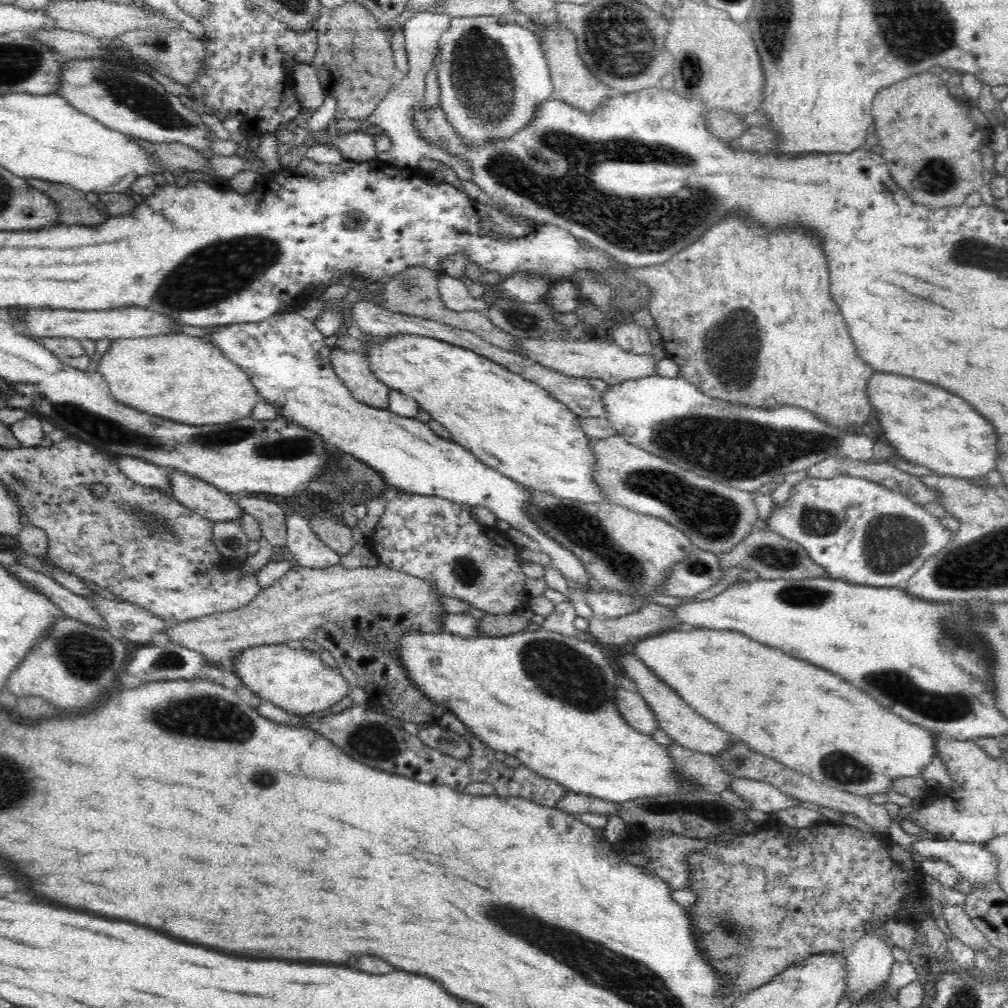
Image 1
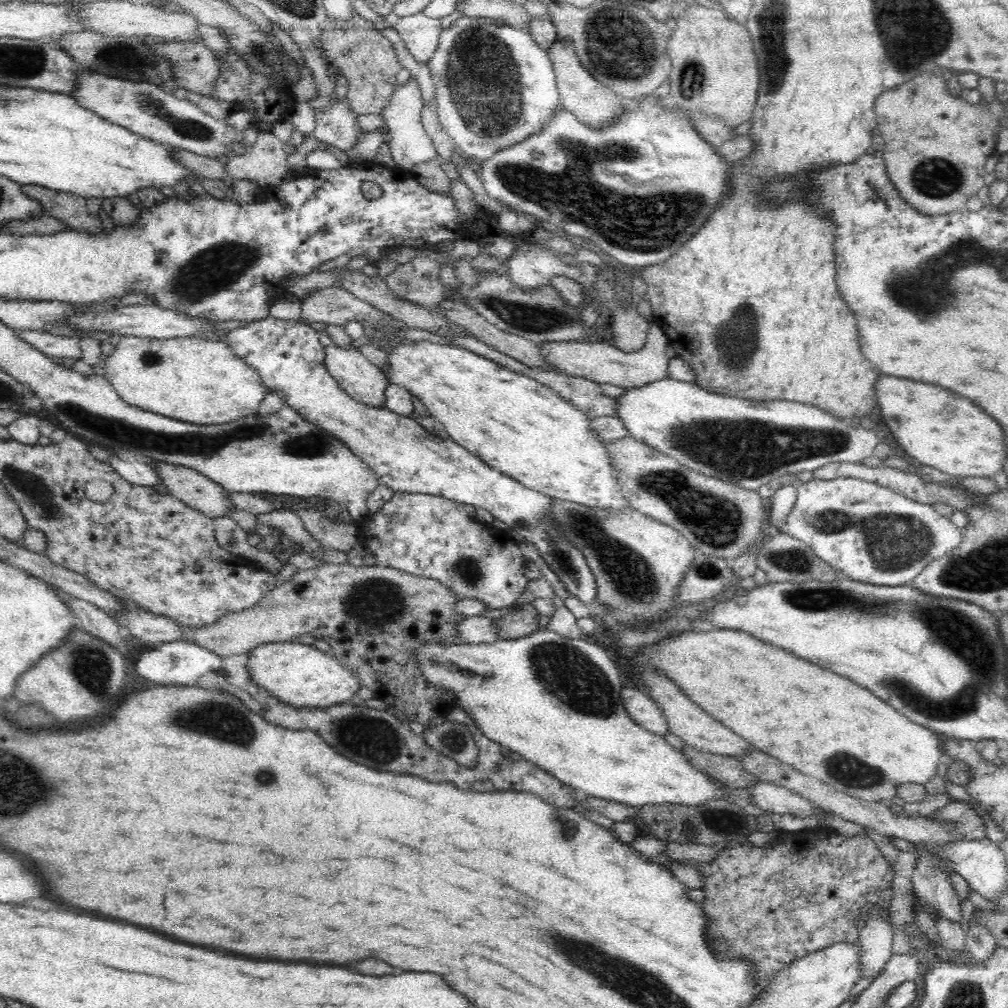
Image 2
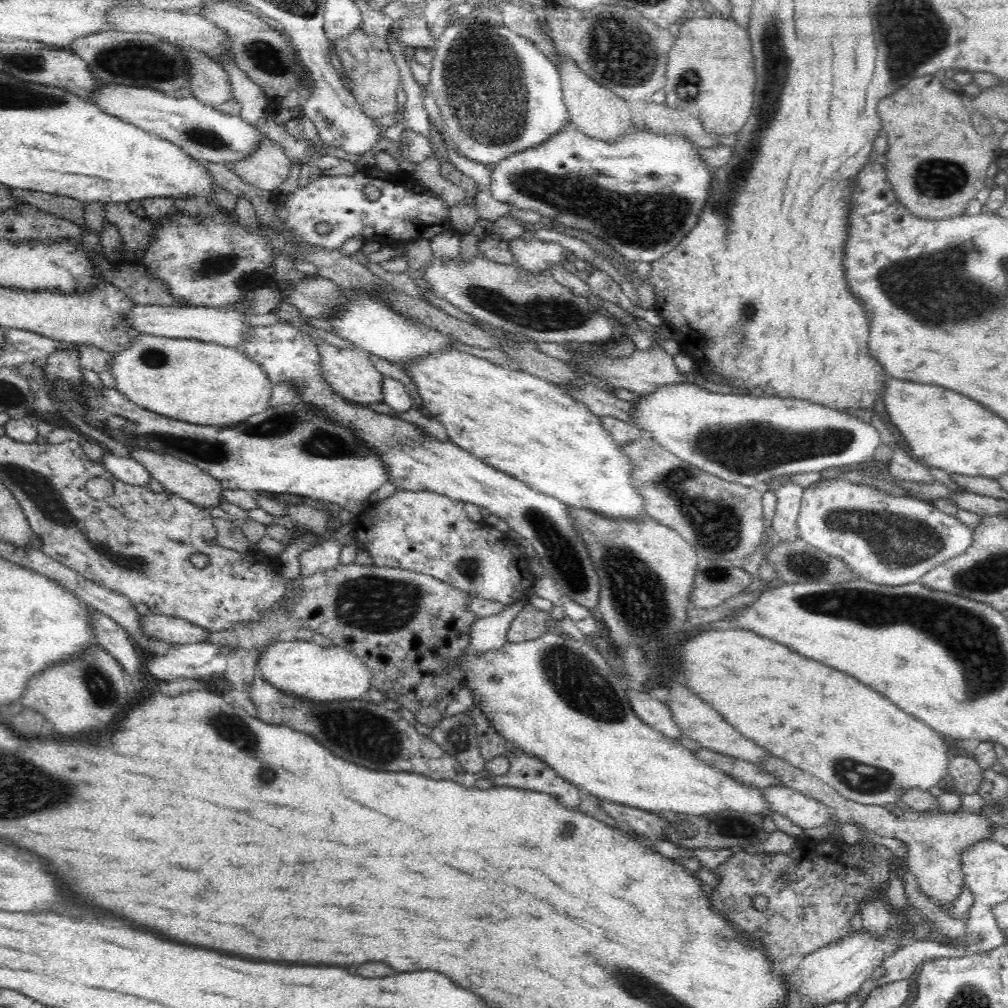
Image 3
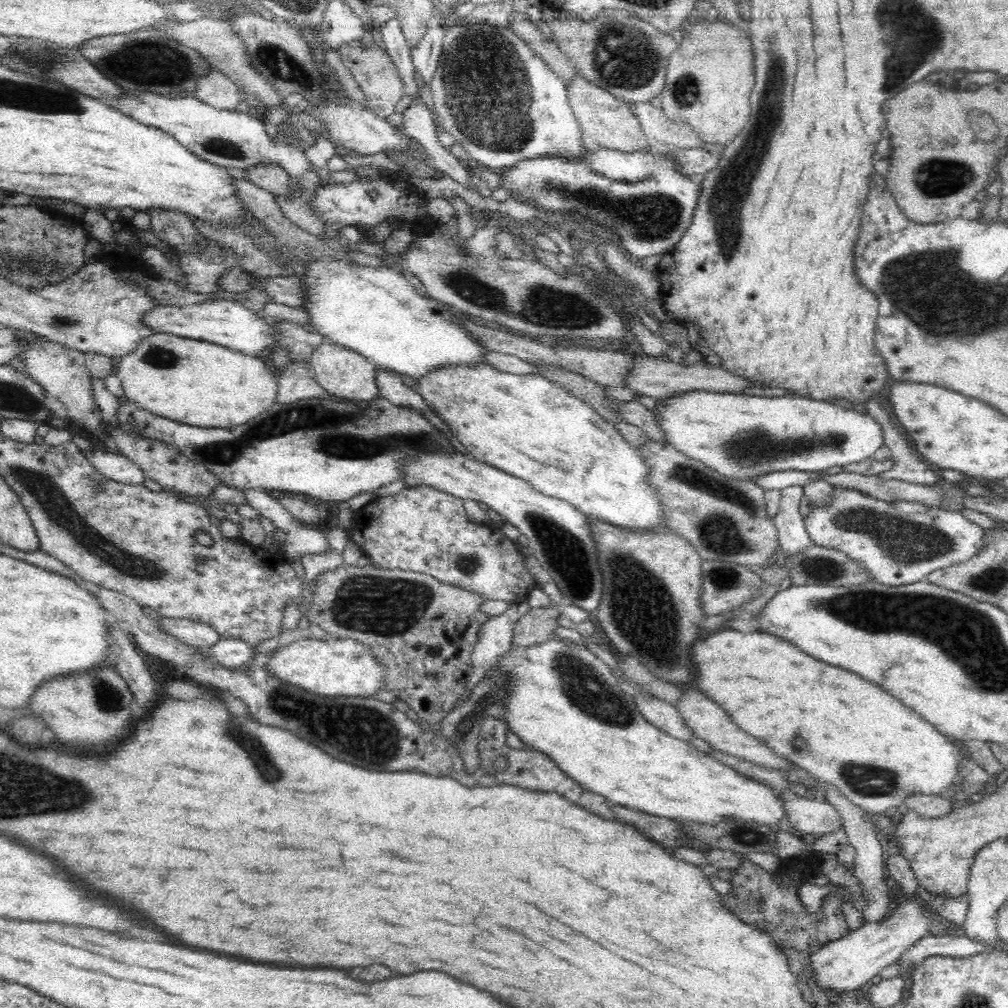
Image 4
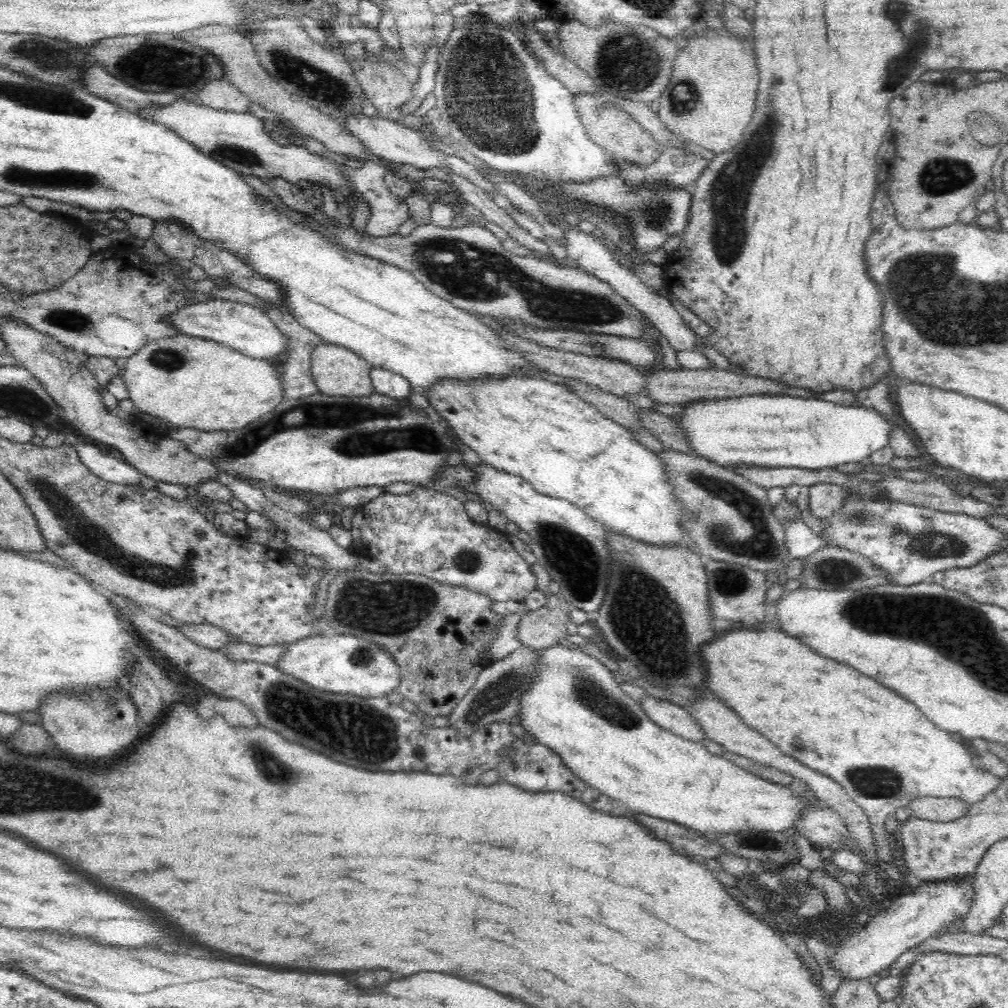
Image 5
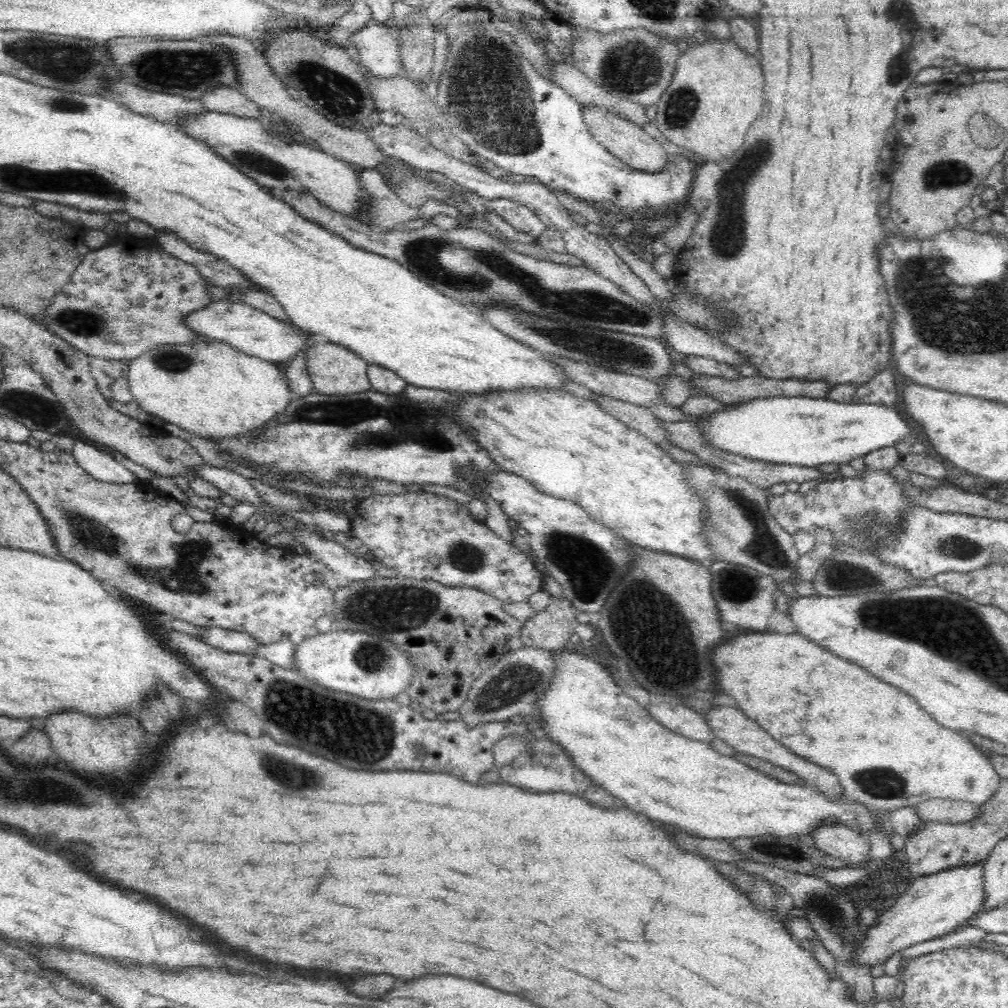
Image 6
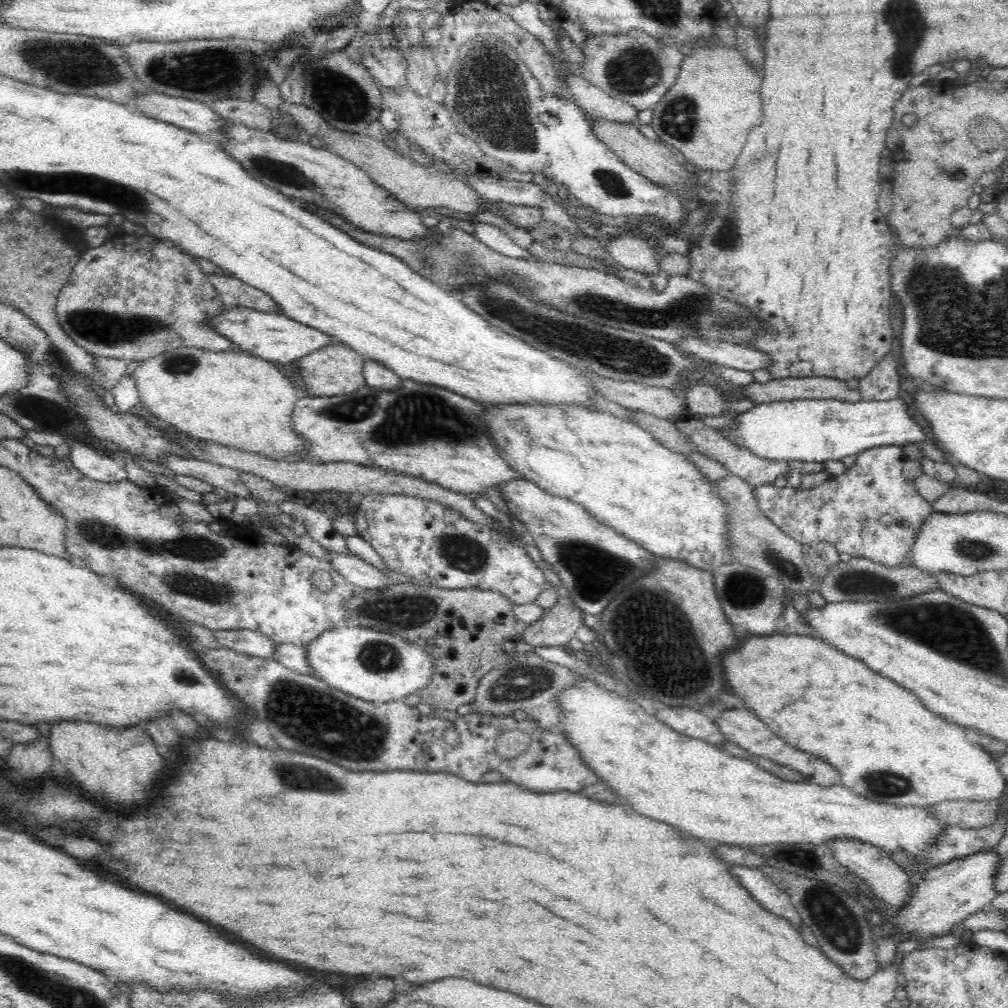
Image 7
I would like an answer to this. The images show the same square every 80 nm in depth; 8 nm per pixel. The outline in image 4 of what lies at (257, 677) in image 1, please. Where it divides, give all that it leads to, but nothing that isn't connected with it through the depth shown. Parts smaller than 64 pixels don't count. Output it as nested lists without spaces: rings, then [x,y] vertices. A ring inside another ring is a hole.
[[[331,637],[328,640],[300,638],[294,642],[282,646],[272,653],[266,669],[278,679],[294,684],[304,690],[308,690],[316,695],[322,696],[345,696],[345,697],[372,697],[384,689],[384,676],[386,676],[386,667],[378,663],[376,655],[366,647],[364,643],[354,641],[354,639],[342,639]]]

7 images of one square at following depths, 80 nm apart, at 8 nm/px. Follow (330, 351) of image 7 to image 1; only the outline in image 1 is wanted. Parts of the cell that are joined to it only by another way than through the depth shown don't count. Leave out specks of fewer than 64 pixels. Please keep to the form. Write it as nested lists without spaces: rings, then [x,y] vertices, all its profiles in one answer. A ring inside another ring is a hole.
[[[337,347],[330,352],[330,362],[339,380],[349,388],[356,401],[378,409],[389,409],[391,389],[373,374],[365,356]]]

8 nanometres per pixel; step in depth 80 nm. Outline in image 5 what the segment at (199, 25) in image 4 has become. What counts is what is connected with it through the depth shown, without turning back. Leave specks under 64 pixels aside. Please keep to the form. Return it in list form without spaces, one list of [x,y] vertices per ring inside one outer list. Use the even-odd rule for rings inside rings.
[[[210,24],[184,32],[180,34],[180,38],[184,41],[198,46],[202,49],[210,51],[216,55],[220,66],[224,67],[226,74],[224,76],[237,89],[240,89],[252,102],[256,102],[260,106],[274,112],[276,116],[292,124],[303,137],[311,137],[320,141],[330,152],[334,154],[342,154],[347,158],[362,160],[362,162],[370,161],[373,157],[370,151],[360,144],[359,139],[355,138],[350,131],[346,131],[339,120],[330,118],[328,115],[320,112],[316,107],[310,106],[305,100],[294,101],[290,97],[290,93],[274,80],[266,69],[260,64],[260,59],[256,55],[254,43],[242,34],[234,31],[229,26],[222,24]]]

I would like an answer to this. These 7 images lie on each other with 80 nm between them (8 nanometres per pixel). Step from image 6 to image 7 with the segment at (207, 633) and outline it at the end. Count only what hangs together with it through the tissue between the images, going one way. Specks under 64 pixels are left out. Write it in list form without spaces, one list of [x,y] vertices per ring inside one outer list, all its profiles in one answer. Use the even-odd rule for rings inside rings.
[[[216,630],[218,647],[258,658],[274,659],[276,643],[255,630]]]

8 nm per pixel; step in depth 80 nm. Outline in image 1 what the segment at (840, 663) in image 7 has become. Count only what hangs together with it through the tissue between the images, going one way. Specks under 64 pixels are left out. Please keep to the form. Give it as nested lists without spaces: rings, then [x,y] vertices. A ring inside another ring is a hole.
[[[678,627],[661,633],[662,636],[656,638],[648,638],[644,642],[638,642],[638,646],[634,646],[636,656],[648,666],[650,670],[660,680],[663,680],[669,687],[672,687],[680,697],[684,698],[698,714],[706,716],[710,722],[718,724],[720,728],[724,728],[726,732],[730,732],[736,740],[746,742],[752,750],[758,750],[767,757],[774,758],[778,762],[784,764],[788,768],[797,770],[802,774],[810,775],[814,780],[824,783],[825,785],[837,788],[838,790],[860,795],[863,797],[872,796],[872,794],[886,794],[892,791],[892,782],[898,778],[908,778],[912,776],[921,776],[922,770],[934,760],[937,756],[936,742],[932,738],[931,731],[920,728],[912,722],[906,722],[904,718],[892,714],[892,710],[880,706],[872,696],[868,696],[866,692],[858,690],[856,686],[852,686],[850,682],[842,680],[836,674],[830,674],[826,670],[820,670],[808,662],[800,662],[798,658],[792,658],[788,654],[784,654],[782,650],[764,646],[760,642],[752,642],[752,638],[744,636],[744,634],[736,634],[731,630],[712,630],[702,628],[684,628]]]

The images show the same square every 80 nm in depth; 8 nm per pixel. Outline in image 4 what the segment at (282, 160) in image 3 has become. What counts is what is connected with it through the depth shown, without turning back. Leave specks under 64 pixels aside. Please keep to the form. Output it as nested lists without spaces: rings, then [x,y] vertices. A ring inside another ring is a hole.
[[[260,162],[258,166],[252,166],[245,171],[248,176],[246,178],[251,183],[271,192],[276,197],[284,196],[284,198],[288,198],[294,181],[281,166]]]

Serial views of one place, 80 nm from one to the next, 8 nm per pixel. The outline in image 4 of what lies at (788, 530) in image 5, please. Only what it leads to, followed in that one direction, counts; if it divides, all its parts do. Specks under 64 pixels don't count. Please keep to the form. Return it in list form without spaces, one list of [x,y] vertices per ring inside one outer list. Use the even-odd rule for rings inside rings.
[[[790,486],[782,489],[780,493],[779,512],[774,517],[774,525],[778,531],[781,554],[792,556],[815,544],[806,533],[804,517],[800,512],[800,498],[804,496],[803,487]]]

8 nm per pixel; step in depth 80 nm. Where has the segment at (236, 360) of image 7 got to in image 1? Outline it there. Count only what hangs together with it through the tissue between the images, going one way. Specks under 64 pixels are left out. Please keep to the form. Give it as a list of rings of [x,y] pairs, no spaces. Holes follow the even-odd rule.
[[[185,333],[116,339],[94,368],[108,383],[116,401],[192,426],[249,418],[260,399],[248,374],[230,361],[216,343]]]

